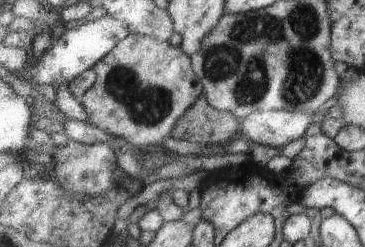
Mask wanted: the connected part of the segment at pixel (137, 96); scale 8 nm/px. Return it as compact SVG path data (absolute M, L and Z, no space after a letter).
M131 33L93 68L97 73L94 87L78 97L88 115L88 121L117 138L126 139L132 146L145 150L162 146L166 137L172 137L178 121L204 93L204 85L194 71L192 57L180 46L172 46L167 41L150 36Z

